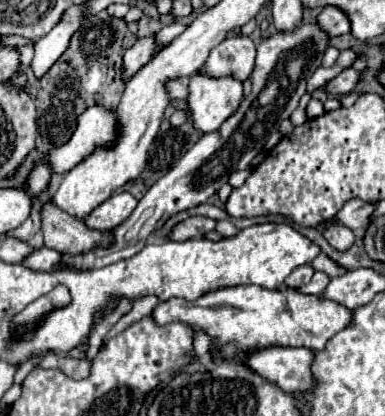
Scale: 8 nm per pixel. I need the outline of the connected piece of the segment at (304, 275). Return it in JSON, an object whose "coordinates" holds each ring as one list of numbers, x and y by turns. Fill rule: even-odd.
{"coordinates":[[309,264,299,266,299,268,295,268,295,270,291,272,291,276,287,276,285,284,287,284,287,286,293,286,293,288,299,288,299,286,303,286,303,284,307,284,307,282,311,280,313,272,315,272,315,270,313,270]]}

